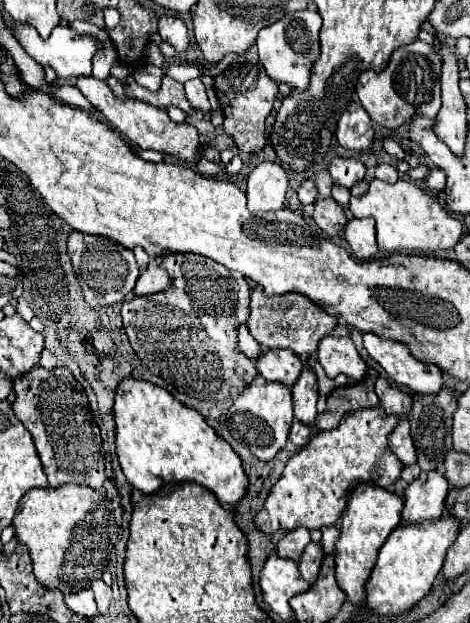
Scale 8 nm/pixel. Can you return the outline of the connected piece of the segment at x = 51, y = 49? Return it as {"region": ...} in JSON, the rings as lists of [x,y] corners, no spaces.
{"region":[[[16,24],[16,38],[20,40],[22,48],[42,66],[52,66],[58,72],[58,78],[78,78],[78,76],[90,76],[92,74],[92,58],[102,50],[100,40],[92,36],[78,34],[70,30],[68,26],[56,26],[50,34],[50,38],[40,38],[40,34],[28,26],[28,24]]]}

